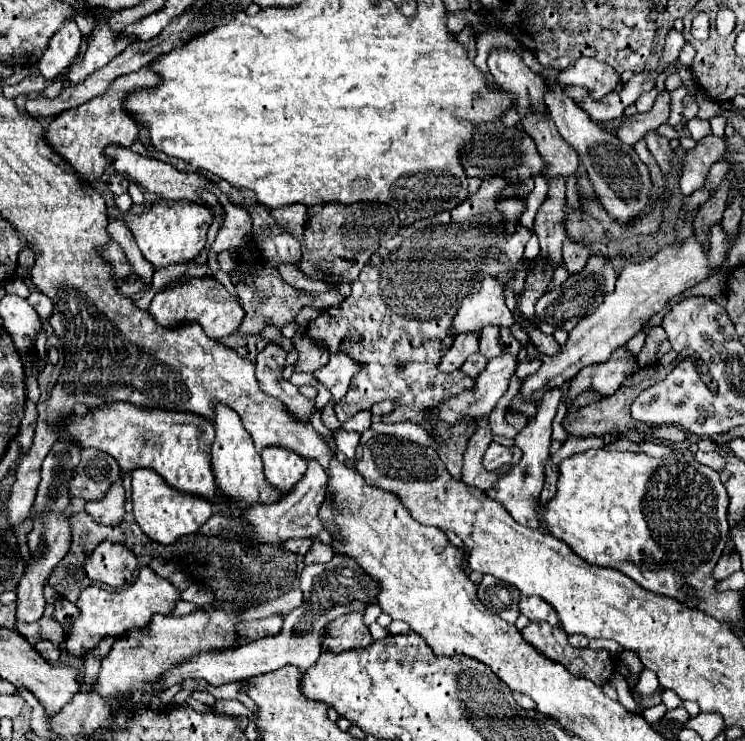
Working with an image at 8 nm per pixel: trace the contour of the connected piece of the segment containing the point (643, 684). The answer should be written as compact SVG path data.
M648 669L642 671L638 685L636 685L636 691L642 695L652 695L654 691L658 691L658 679L656 679L654 671L648 671Z

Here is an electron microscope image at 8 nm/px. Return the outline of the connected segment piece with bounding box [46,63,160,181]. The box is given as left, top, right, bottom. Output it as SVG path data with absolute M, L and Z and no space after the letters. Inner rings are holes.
M152 63L142 67L136 73L128 73L118 77L104 95L90 99L88 103L62 111L58 117L52 119L52 123L46 127L46 139L50 145L78 171L78 175L86 181L98 179L104 169L110 165L110 159L104 157L104 147L110 143L130 147L140 131L140 125L136 119L132 119L130 113L126 113L126 97L140 91L140 89L150 89L156 87L160 81L160 75L156 75L152 69Z

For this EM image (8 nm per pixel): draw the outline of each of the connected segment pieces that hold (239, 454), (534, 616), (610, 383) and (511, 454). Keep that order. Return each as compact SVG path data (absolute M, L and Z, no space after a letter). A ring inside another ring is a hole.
M224 403L214 405L214 429L216 429L216 439L212 445L212 469L214 477L218 483L218 489L234 499L234 503L244 509L256 503L272 503L278 497L278 491L266 483L266 477L262 473L262 457L256 451L250 433L242 427L242 421L238 413L232 407L226 407Z
M520 595L520 613L526 615L530 621L548 621L550 625L560 625L558 615L554 615L554 607L538 597Z
M618 347L618 351L614 351L614 355L606 363L594 363L594 367L584 367L578 373L578 377L572 379L566 403L570 403L576 395L580 395L586 389L594 389L600 395L608 397L622 385L622 381L628 375L632 375L638 369L640 367L636 357L626 347Z
M492 441L490 447L484 453L482 465L484 465L486 471L496 471L496 469L500 469L506 463L516 463L518 461L516 451L520 451L520 449L516 449L516 447L508 449L508 447L502 447L502 445L498 445L498 443Z

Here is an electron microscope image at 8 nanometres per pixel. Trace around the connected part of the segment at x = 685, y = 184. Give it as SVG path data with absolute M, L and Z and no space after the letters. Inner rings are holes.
M708 135L698 141L694 149L688 151L682 177L680 177L680 189L682 193L694 193L696 189L704 187L710 167L724 155L724 139L718 139L714 135Z

